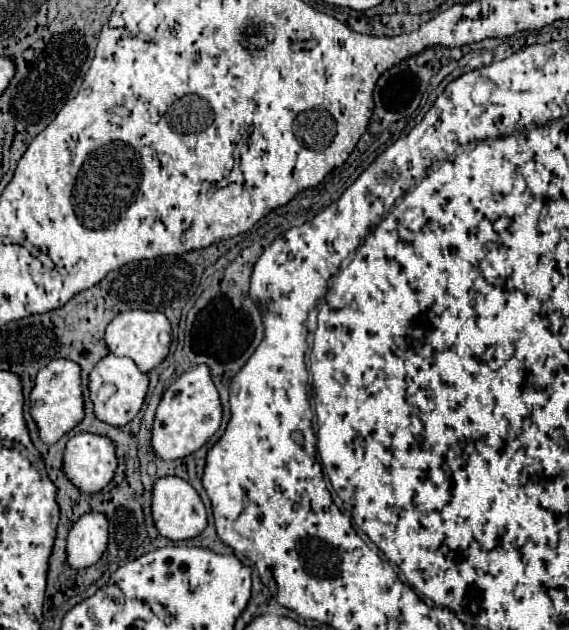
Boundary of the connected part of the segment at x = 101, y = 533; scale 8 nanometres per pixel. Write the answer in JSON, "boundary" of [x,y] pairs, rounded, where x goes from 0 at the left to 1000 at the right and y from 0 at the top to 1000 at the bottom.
{"boundary":[[[155,813],[148,816],[120,848],[120,895],[127,902],[151,902],[176,889],[186,876],[190,860],[190,829],[183,816]]]}

